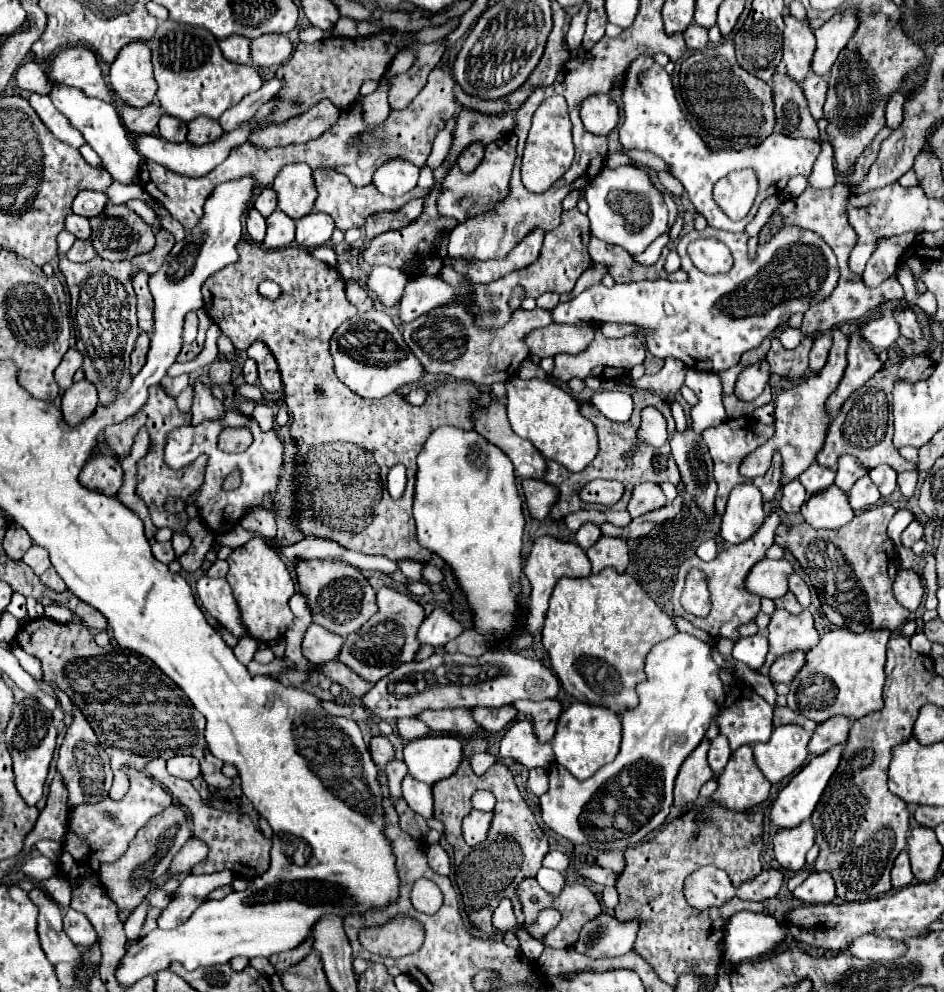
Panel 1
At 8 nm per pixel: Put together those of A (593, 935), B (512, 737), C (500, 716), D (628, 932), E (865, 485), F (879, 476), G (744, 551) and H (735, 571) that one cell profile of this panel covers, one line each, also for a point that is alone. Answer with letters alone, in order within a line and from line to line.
A D
B
C
E
F
G H

